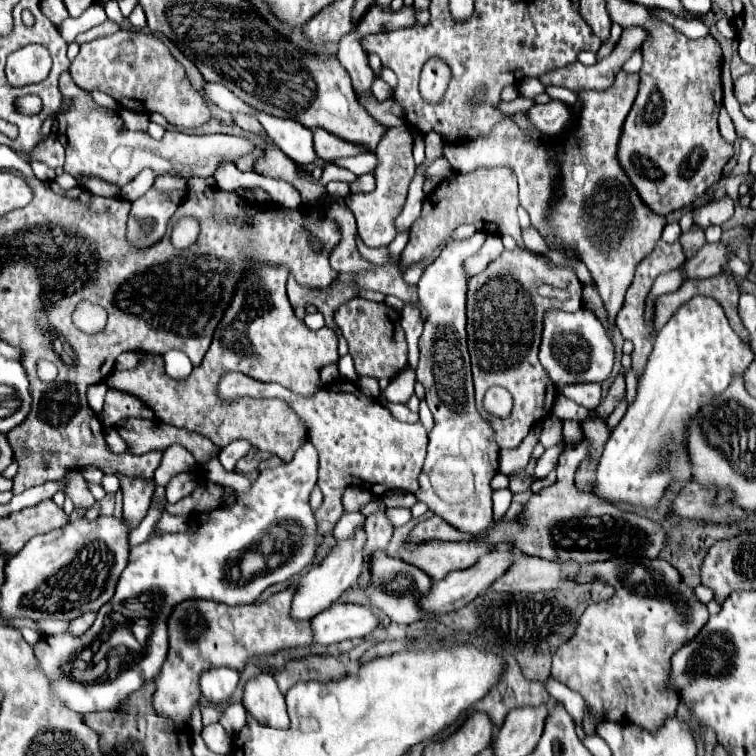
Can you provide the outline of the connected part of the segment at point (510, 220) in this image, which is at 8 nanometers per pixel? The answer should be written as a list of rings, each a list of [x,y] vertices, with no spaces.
[[[477,168],[475,172],[455,174],[449,180],[443,180],[431,194],[425,196],[421,216],[413,224],[409,242],[401,252],[401,270],[427,260],[429,254],[433,254],[433,250],[437,250],[447,238],[451,238],[455,228],[465,222],[479,224],[481,230],[497,236],[509,234],[517,240],[519,246],[523,246],[517,206],[517,176],[511,168]]]

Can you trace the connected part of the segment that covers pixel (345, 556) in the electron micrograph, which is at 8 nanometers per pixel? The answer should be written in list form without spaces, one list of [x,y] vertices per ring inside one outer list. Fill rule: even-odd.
[[[359,530],[355,534],[355,538],[351,538],[347,542],[337,542],[333,552],[319,566],[313,566],[305,576],[301,576],[301,580],[295,584],[297,588],[295,588],[295,596],[293,596],[293,604],[291,604],[291,612],[289,612],[289,616],[293,620],[309,620],[315,614],[319,614],[321,610],[325,610],[331,604],[341,600],[343,592],[347,588],[351,588],[357,582],[357,576],[361,574],[363,544],[365,544],[365,532]]]

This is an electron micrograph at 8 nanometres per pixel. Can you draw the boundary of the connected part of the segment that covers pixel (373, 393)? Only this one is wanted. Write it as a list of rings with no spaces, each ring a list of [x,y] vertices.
[[[359,378],[357,386],[359,386],[361,392],[365,392],[365,396],[369,396],[369,398],[375,398],[375,400],[377,400],[379,394],[381,394],[379,384],[377,384],[375,378]]]

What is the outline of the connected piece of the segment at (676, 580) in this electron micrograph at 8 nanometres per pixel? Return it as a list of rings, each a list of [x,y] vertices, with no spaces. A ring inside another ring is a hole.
[[[619,558],[603,560],[587,564],[587,572],[597,580],[613,580],[615,596],[587,606],[573,640],[561,644],[553,654],[551,676],[585,696],[593,716],[583,724],[587,734],[595,734],[599,720],[633,722],[655,732],[667,718],[673,718],[679,704],[677,692],[665,682],[669,660],[705,626],[707,606],[695,598],[693,588],[685,586],[679,572],[663,558],[641,558],[631,564]],[[661,590],[667,594],[661,596]]]

